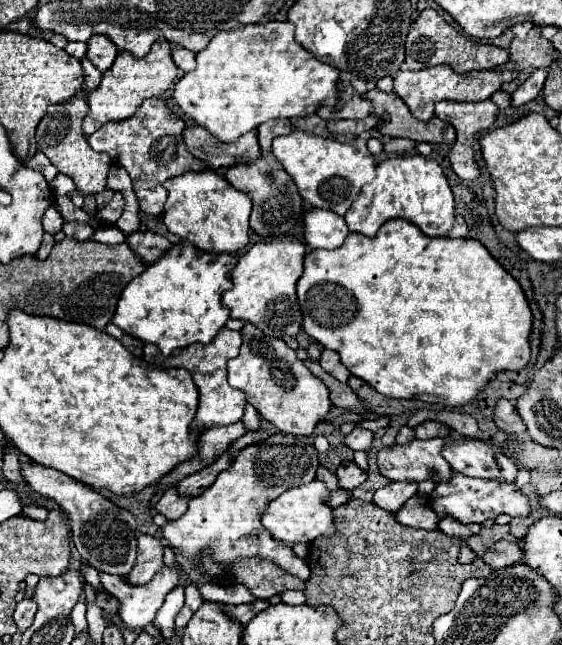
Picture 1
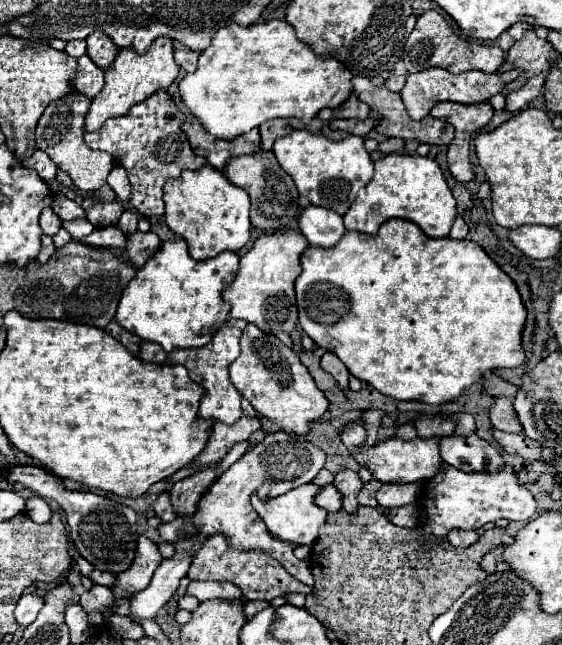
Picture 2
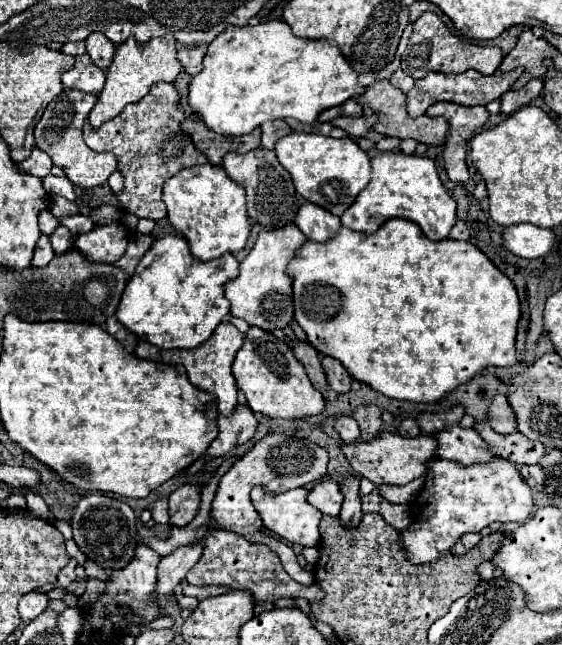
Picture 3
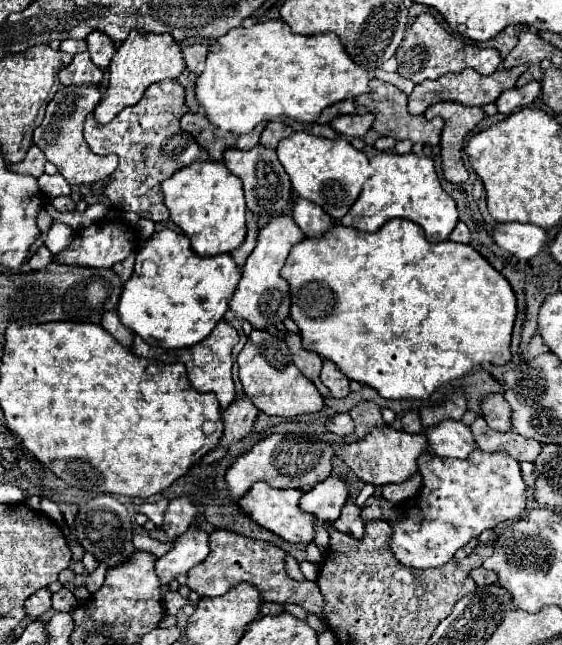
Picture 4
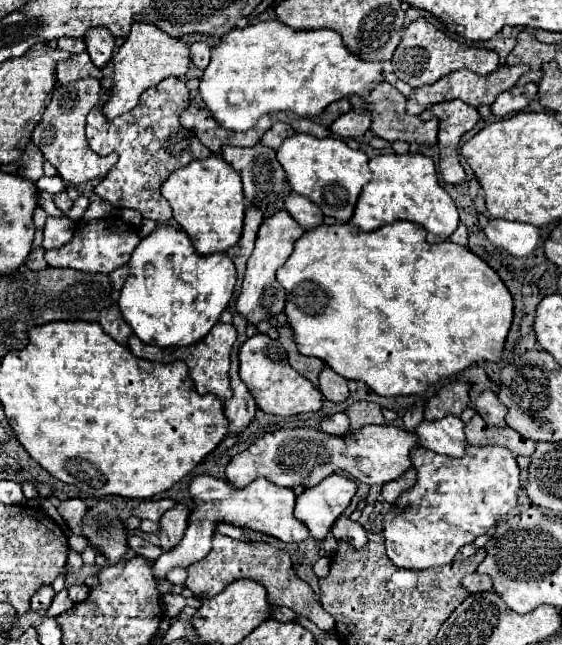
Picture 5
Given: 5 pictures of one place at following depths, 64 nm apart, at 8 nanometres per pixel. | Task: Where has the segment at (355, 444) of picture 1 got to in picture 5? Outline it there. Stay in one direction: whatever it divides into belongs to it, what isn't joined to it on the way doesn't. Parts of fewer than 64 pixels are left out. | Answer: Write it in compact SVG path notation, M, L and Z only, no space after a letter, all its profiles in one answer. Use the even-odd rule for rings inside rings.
M344 412L340 414L332 414L332 416L326 416L320 420L320 430L326 432L326 434L336 434L336 436L344 436L350 428L350 420Z

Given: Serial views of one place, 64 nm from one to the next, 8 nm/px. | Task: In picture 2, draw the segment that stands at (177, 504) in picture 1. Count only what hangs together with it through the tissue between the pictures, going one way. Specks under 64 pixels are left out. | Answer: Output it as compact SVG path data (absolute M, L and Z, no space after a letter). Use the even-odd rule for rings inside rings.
M160 494L158 496L158 500L154 502L154 512L162 522L170 522L170 520L176 518L176 512L170 504L170 494Z

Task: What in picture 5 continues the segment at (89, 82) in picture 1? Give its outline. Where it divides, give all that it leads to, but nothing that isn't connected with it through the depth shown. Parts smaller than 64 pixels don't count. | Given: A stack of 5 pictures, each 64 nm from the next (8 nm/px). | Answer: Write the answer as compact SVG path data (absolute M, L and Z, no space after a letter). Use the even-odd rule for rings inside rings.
M88 52L70 56L68 60L60 62L56 66L56 79L58 84L68 84L74 80L87 77L94 77L101 80L103 78L102 70L94 66Z

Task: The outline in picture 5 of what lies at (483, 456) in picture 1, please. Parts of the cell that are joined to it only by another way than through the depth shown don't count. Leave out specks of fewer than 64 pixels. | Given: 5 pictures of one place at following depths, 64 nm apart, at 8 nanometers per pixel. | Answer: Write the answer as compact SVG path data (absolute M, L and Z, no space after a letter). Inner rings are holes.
M444 416L436 422L420 422L414 430L418 442L426 450L434 450L446 456L462 456L466 450L464 422L456 416Z

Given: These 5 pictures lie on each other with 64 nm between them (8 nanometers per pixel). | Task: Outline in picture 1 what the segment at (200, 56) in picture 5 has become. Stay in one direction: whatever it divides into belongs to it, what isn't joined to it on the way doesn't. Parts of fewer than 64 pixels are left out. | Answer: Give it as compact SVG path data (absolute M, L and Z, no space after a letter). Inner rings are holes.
M176 48L172 52L172 58L174 58L176 66L182 68L184 72L190 72L196 66L196 54L190 52L190 50L184 50L184 48Z

